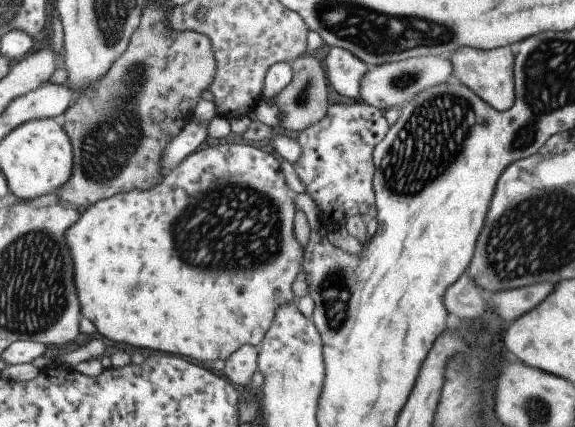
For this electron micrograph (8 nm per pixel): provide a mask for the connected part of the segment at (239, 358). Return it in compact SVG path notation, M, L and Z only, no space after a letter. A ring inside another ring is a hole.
M243 344L233 351L224 361L222 369L225 379L237 386L245 386L257 370L258 349L251 344Z

